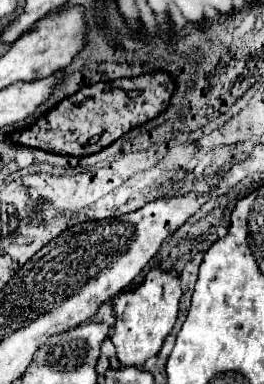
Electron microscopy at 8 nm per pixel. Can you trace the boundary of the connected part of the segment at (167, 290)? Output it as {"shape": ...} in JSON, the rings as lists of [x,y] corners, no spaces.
{"shape":[[[151,269],[137,289],[125,291],[113,299],[117,323],[111,341],[117,349],[117,359],[123,367],[143,367],[147,359],[159,353],[165,337],[171,333],[177,321],[179,299],[181,299],[179,279],[161,269]]]}

